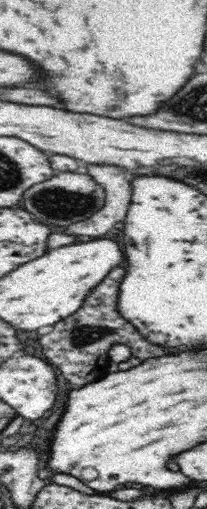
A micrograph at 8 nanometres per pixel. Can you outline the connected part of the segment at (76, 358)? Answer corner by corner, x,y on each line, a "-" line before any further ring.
123,267
113,269
111,275
103,279
103,285
97,291
90,293
83,306
79,307
74,315
53,324
52,331
39,337
39,345
47,361
53,367
57,367
61,375
73,385
93,383
101,379
103,375
107,375
110,362
109,350
115,343
127,345
132,355
140,360
170,355
170,351
149,342
147,340
149,337
143,337
143,334
117,310
120,299
119,287
121,287
123,275
125,275

